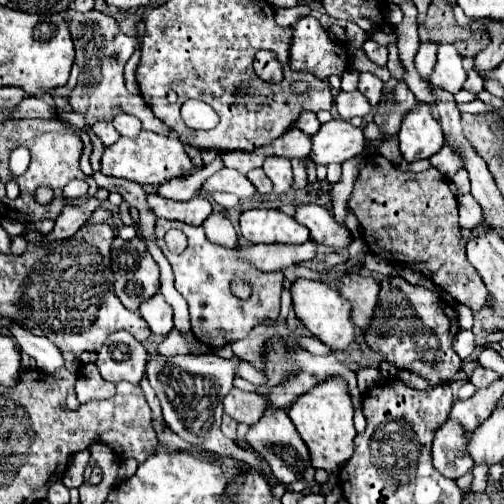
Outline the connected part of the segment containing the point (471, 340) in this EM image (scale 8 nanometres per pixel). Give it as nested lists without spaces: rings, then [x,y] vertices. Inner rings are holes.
[[[459,330],[457,338],[455,338],[455,342],[453,342],[453,350],[455,350],[463,360],[469,358],[469,356],[473,354],[473,350],[475,350],[475,336],[473,336],[473,332],[471,332],[471,330]]]

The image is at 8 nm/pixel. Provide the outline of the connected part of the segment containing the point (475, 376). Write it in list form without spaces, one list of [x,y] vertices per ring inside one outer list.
[[[479,366],[479,368],[471,374],[469,382],[471,382],[477,390],[483,390],[483,388],[489,388],[489,384],[493,384],[497,378],[499,378],[499,374],[497,374],[497,372],[487,370],[487,368],[481,368],[481,366]]]

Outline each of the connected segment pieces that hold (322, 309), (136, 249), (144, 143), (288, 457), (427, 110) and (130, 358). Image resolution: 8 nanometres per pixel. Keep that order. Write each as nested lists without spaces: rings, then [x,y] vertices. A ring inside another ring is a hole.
[[[299,278],[291,286],[293,308],[297,318],[307,326],[307,330],[327,344],[333,352],[347,352],[355,344],[355,324],[351,320],[351,304],[329,284],[317,280]]]
[[[115,238],[111,246],[111,266],[115,274],[115,294],[125,308],[139,312],[139,306],[159,292],[159,266],[147,252],[145,242],[141,238],[133,238],[133,240]]]
[[[141,130],[137,138],[119,138],[113,146],[105,148],[101,156],[101,172],[107,176],[127,178],[137,184],[157,186],[171,178],[189,176],[193,172],[193,164],[185,152],[185,146],[179,142],[179,138],[169,138],[169,136]]]
[[[275,410],[273,414],[263,414],[263,418],[249,428],[245,440],[271,466],[273,476],[275,476],[275,480],[279,484],[289,486],[295,480],[307,480],[307,482],[315,480],[313,478],[315,476],[315,468],[311,466],[309,450],[307,450],[305,442],[301,440],[299,432],[295,430],[295,426],[289,420],[285,410]]]
[[[417,102],[413,110],[403,116],[399,130],[399,148],[407,162],[417,158],[431,158],[443,148],[441,124],[431,112],[431,104]]]
[[[117,330],[105,340],[95,362],[101,376],[113,384],[123,380],[139,384],[145,376],[145,364],[147,352],[143,344],[125,330]]]

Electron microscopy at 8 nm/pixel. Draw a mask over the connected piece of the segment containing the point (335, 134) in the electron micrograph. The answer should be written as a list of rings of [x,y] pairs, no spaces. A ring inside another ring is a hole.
[[[331,120],[321,124],[321,130],[313,136],[311,160],[325,166],[331,162],[345,162],[363,154],[365,144],[367,140],[361,126],[357,128],[347,120]]]

